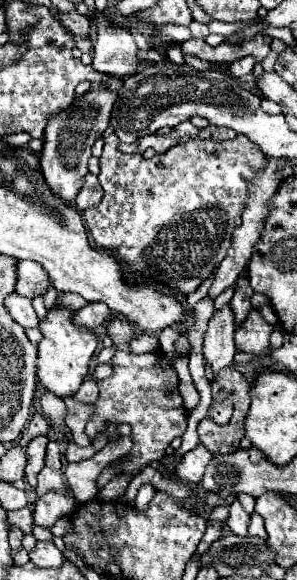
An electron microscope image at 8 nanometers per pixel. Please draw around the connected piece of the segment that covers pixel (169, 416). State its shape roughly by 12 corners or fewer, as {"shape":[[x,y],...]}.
{"shape":[[109,320],[113,374],[85,434],[129,424],[133,448],[111,464],[133,480],[183,436],[189,412],[161,350],[143,332]]}

